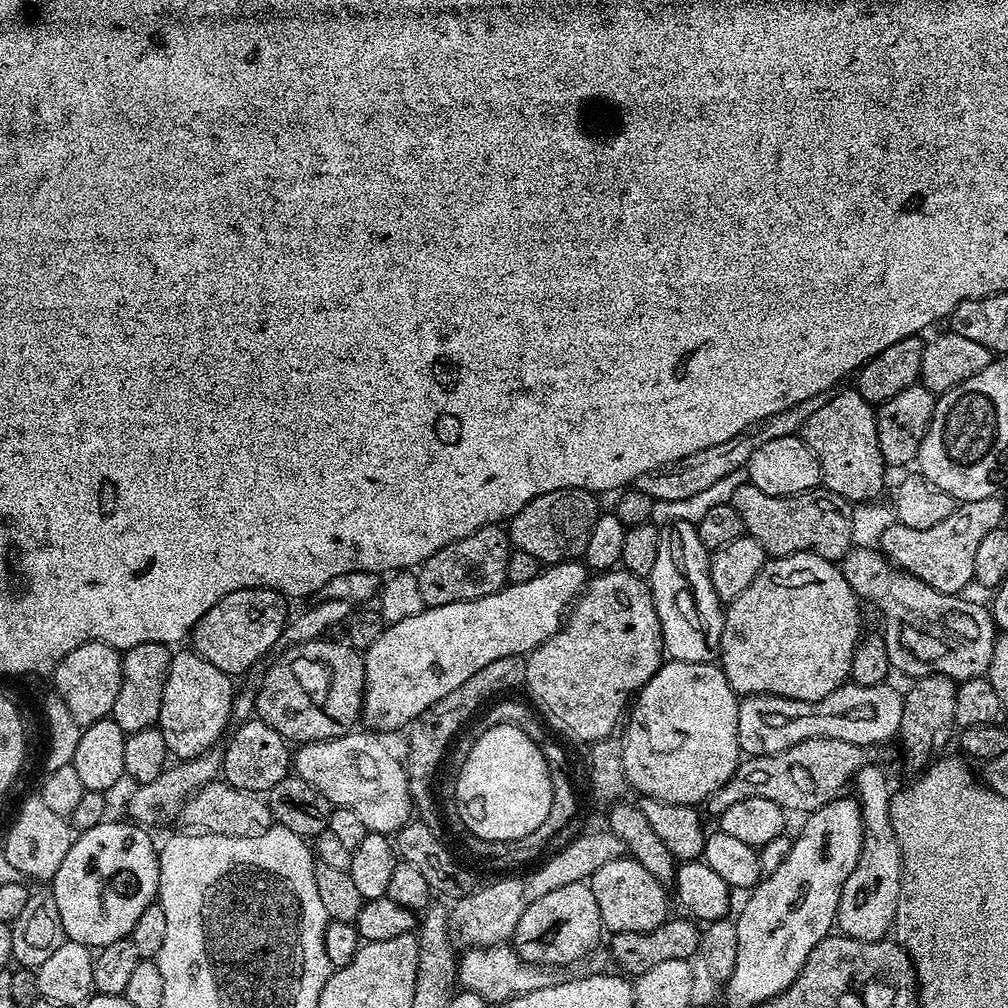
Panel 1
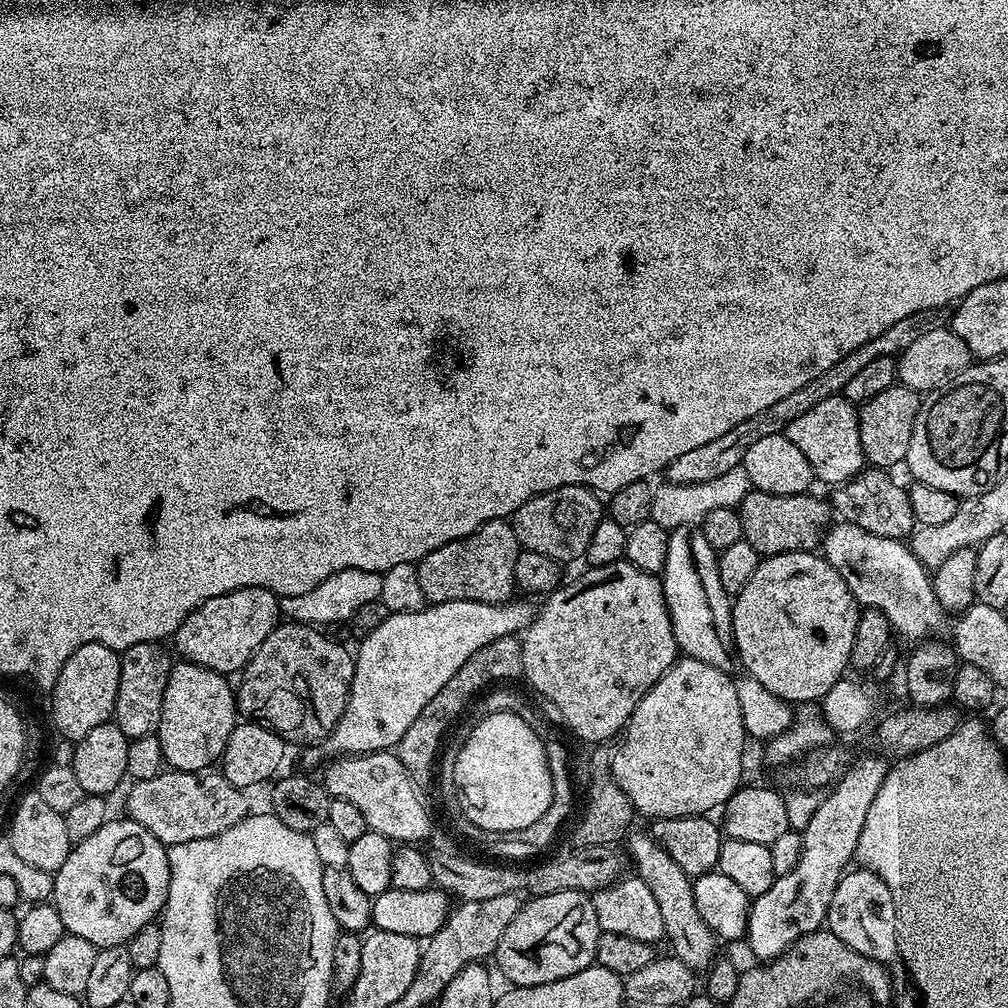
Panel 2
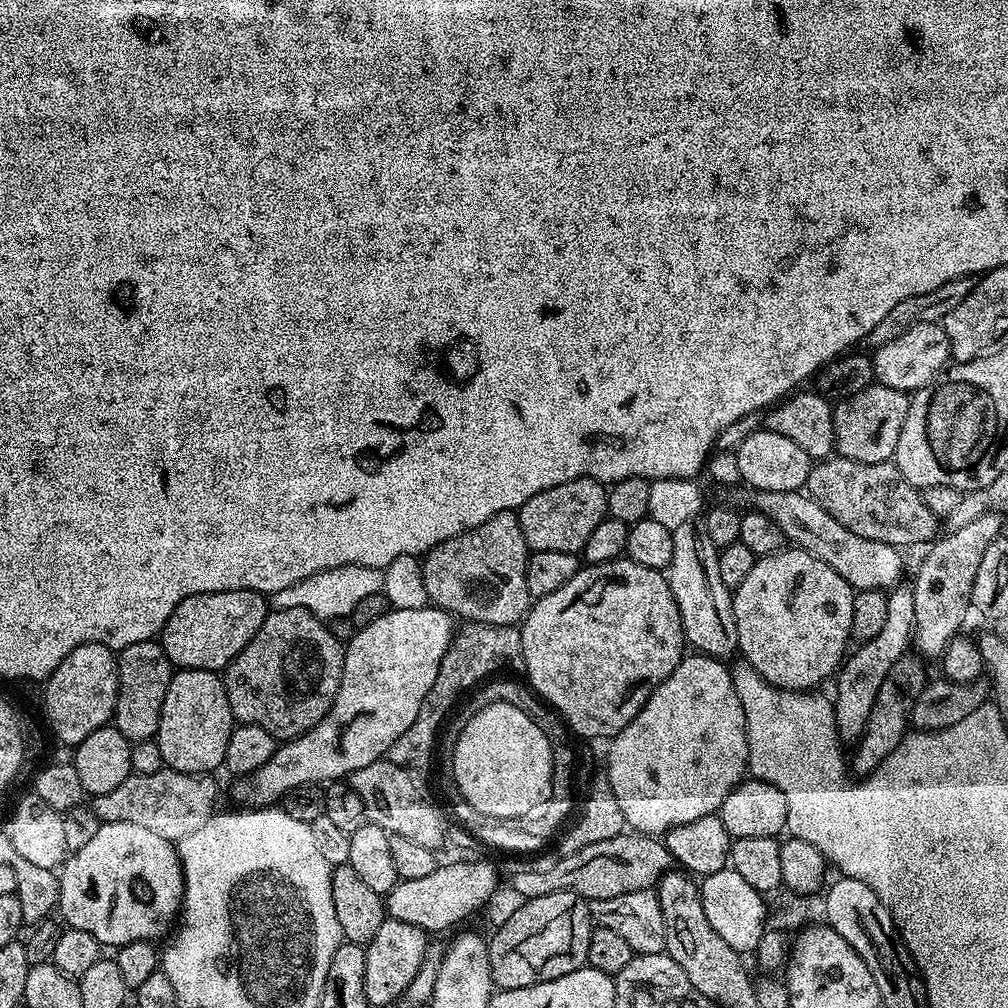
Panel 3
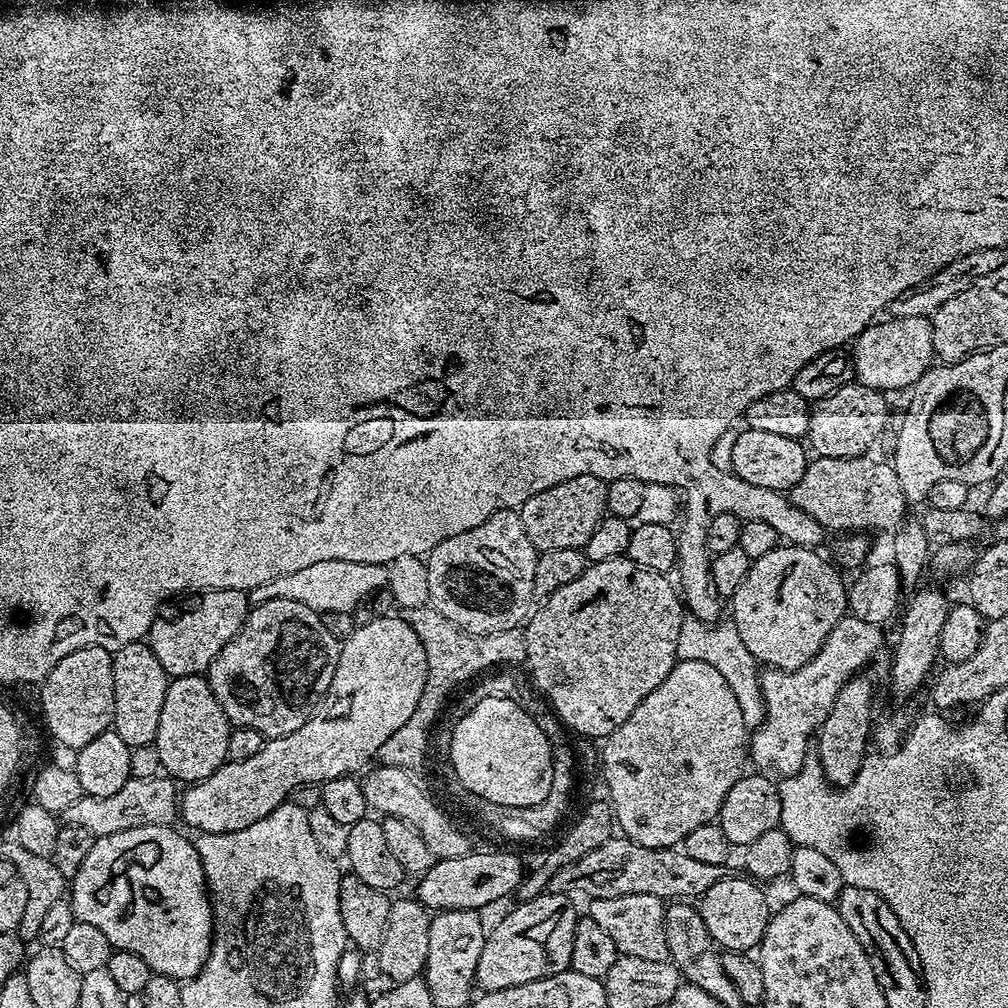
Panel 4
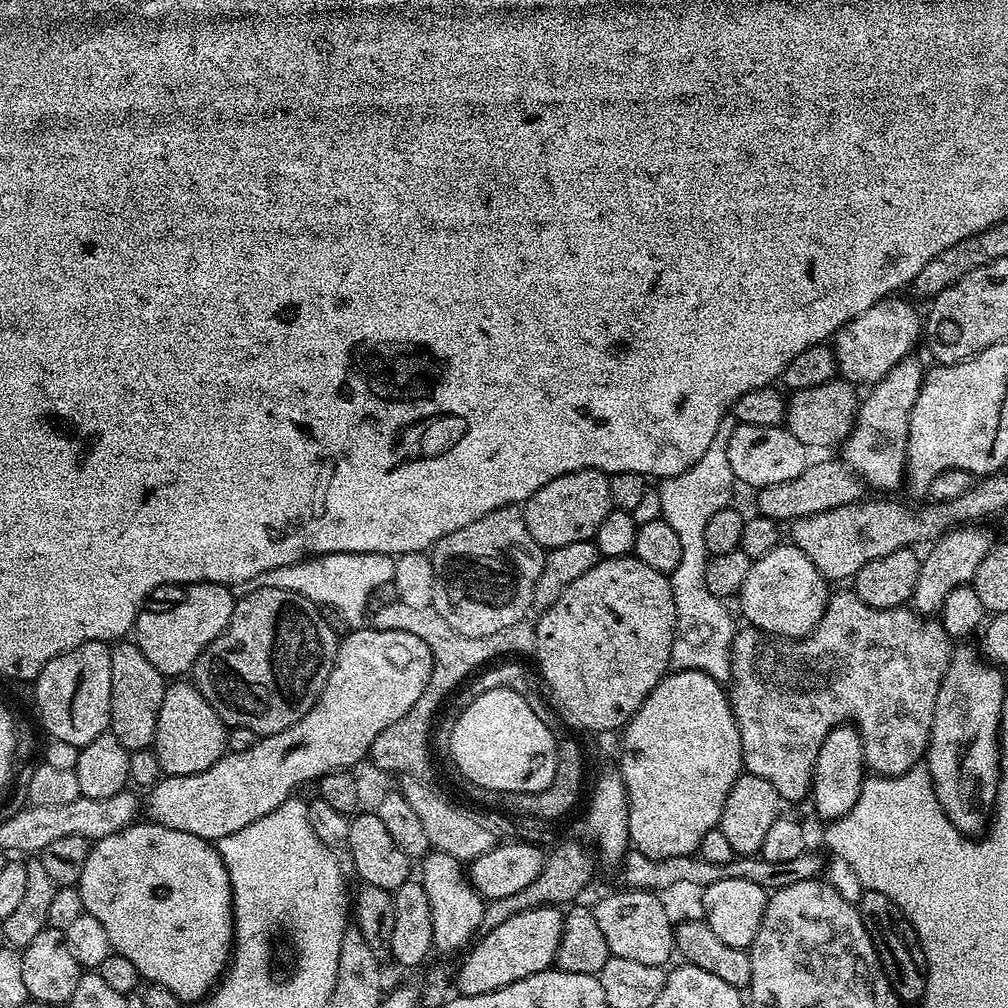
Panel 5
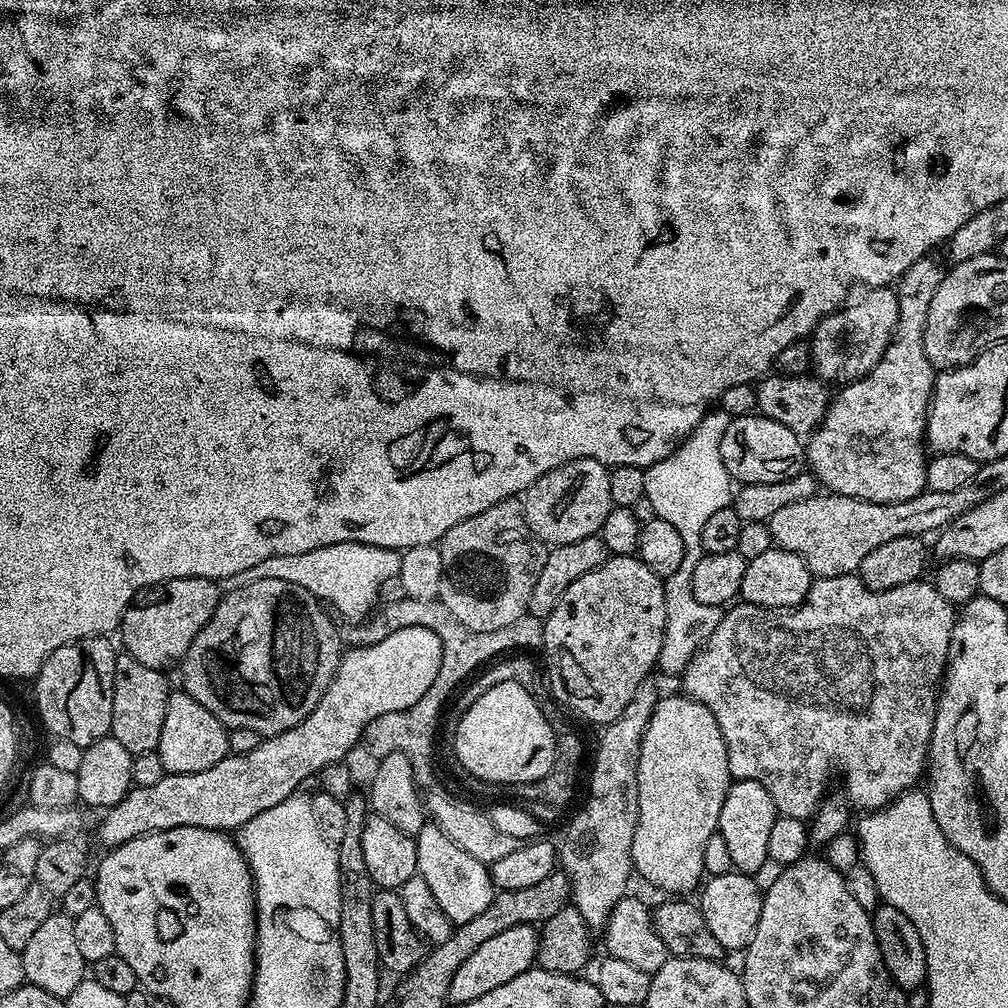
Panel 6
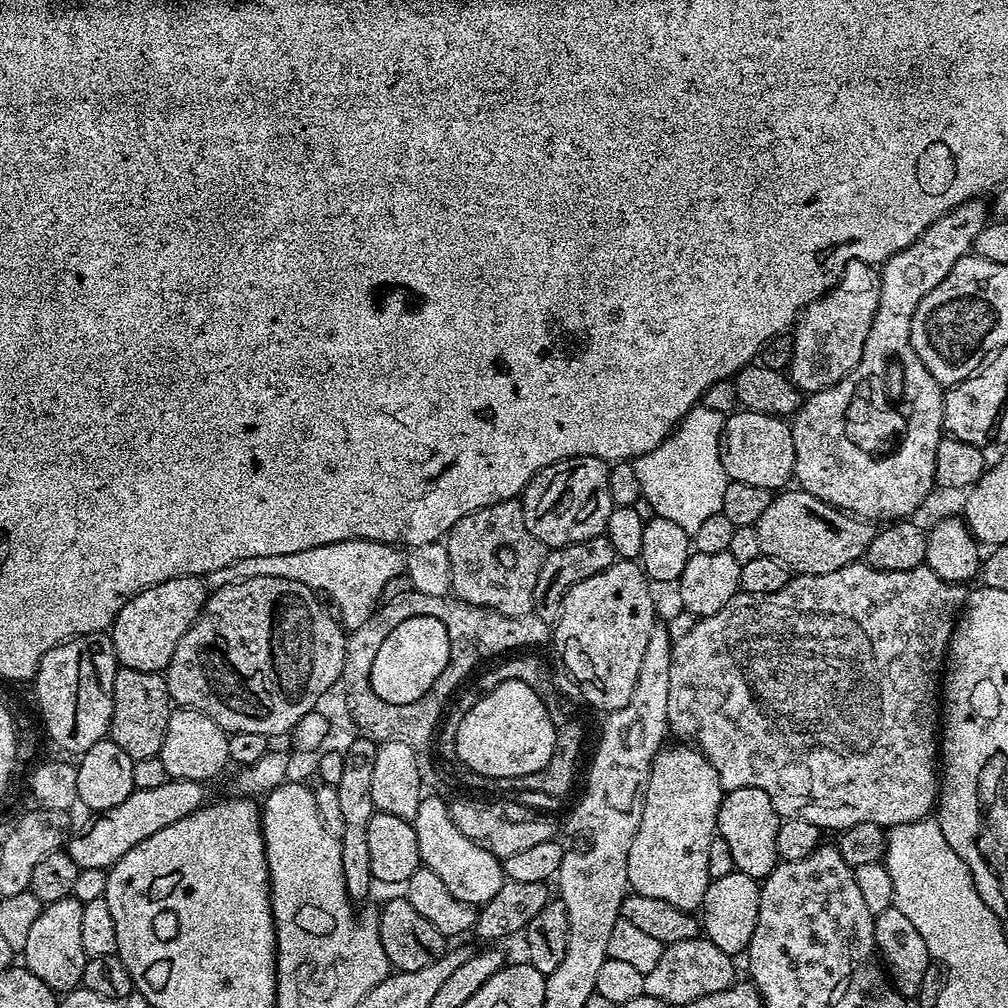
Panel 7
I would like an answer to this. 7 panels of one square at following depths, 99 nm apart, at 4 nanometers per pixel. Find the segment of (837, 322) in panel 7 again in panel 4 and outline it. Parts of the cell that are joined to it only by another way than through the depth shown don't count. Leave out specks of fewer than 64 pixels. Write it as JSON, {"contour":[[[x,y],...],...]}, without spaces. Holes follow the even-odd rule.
{"contour":[[[894,316],[881,319],[879,322],[873,322],[868,327],[863,328],[859,336],[851,341],[850,355],[852,357],[852,365],[856,371],[855,379],[867,388],[877,388],[879,392],[885,394],[893,394],[892,392],[898,391],[899,388],[911,389],[920,381],[922,374],[933,367],[934,364],[931,319],[926,316],[922,318]]]}

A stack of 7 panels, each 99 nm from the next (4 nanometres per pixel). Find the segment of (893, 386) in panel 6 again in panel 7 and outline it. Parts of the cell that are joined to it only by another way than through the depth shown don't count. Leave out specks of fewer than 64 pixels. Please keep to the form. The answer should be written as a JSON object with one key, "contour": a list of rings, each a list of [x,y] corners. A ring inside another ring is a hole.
{"contour":[[[980,198],[962,202],[957,208],[938,218],[938,222],[931,224],[913,244],[906,246],[906,250],[884,261],[879,269],[880,293],[884,296],[884,300],[892,300],[892,308],[876,312],[870,330],[872,344],[904,344],[904,340],[910,343],[910,322],[914,318],[914,310],[918,310],[918,302],[922,302],[922,298],[926,298],[926,294],[930,294],[930,290],[934,290],[934,286],[938,286],[938,282],[942,282],[942,278],[946,278],[946,274],[954,270],[954,266],[961,258],[973,251],[978,234],[982,234],[984,227],[990,223],[990,208],[987,203],[983,204],[984,202]],[[849,376],[842,378],[834,386],[830,386],[821,392],[813,392],[801,403],[798,411],[791,417],[792,437],[794,438],[794,480],[803,491],[814,494],[822,502],[826,502],[832,508],[840,508],[843,512],[851,512],[853,516],[869,522],[895,522],[911,517],[924,504],[924,499],[934,492],[936,479],[934,478],[934,458],[938,454],[938,442],[944,426],[944,393],[928,392],[928,396],[916,396],[914,401],[901,399],[901,404],[889,402],[886,405],[886,420],[884,426],[898,424],[894,440],[888,442],[888,446],[882,446],[884,452],[880,460],[872,460],[868,456],[852,456],[852,448],[846,440],[838,438],[842,436],[842,414],[846,408],[846,398],[850,396],[852,380]]]}

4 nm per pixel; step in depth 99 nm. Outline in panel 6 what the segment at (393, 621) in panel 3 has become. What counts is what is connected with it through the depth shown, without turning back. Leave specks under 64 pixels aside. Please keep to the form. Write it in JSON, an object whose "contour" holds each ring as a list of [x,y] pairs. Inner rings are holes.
{"contour":[[[410,626],[402,630],[394,630],[382,642],[371,644],[365,648],[352,646],[341,655],[340,664],[336,667],[336,677],[330,682],[328,689],[322,694],[318,706],[298,726],[277,736],[261,739],[258,750],[250,750],[250,754],[225,756],[222,762],[210,766],[210,770],[202,770],[194,774],[166,774],[162,782],[155,786],[142,786],[128,791],[128,797],[118,802],[103,813],[104,821],[100,824],[100,840],[105,849],[117,848],[119,844],[130,842],[139,836],[151,832],[170,830],[178,826],[198,826],[215,832],[231,833],[238,830],[254,814],[262,814],[262,810],[270,810],[270,806],[278,806],[287,796],[293,795],[303,780],[315,777],[323,768],[331,764],[339,764],[352,747],[361,743],[366,726],[374,722],[382,714],[390,714],[398,710],[406,710],[414,706],[430,690],[430,686],[438,678],[444,647],[434,634],[434,630],[420,626]]]}

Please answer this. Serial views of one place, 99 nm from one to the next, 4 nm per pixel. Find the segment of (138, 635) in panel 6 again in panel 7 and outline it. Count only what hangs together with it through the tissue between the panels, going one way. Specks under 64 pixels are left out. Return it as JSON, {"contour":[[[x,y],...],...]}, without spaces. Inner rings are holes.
{"contour":[[[179,576],[144,588],[118,610],[110,629],[112,645],[121,668],[163,673],[174,654],[174,646],[182,642],[182,634],[198,618],[210,593],[198,576]]]}

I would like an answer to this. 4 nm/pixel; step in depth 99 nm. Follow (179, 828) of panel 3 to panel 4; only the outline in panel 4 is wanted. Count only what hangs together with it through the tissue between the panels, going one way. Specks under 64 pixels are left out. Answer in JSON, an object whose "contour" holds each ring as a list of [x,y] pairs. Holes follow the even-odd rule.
{"contour":[[[161,774],[154,778],[132,778],[106,798],[94,798],[82,795],[74,806],[69,806],[62,813],[64,824],[86,826],[90,834],[105,836],[118,834],[118,830],[134,830],[138,826],[154,826],[155,824],[171,825],[178,816],[178,784],[177,781]]]}

